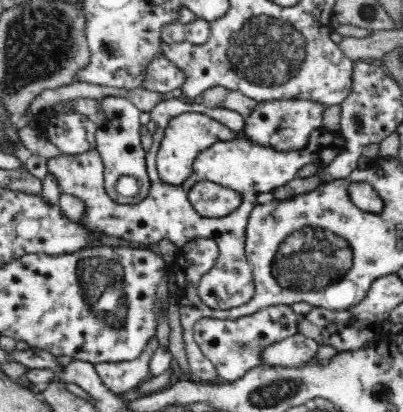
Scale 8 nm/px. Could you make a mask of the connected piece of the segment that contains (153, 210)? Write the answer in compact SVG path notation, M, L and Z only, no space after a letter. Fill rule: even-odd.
M173 97L159 101L159 105L151 111L151 119L155 119L159 127L153 133L153 147L145 155L147 173L151 177L151 189L149 189L149 195L141 203L119 205L119 203L111 201L107 187L105 187L105 163L103 163L103 157L97 149L89 149L79 155L59 155L59 157L49 159L47 161L49 173L55 175L55 181L57 181L63 195L71 195L71 197L77 197L79 201L83 201L85 211L83 211L81 223L87 229L91 229L99 235L105 235L107 239L115 237L115 239L123 239L129 243L139 243L141 247L151 247L153 243L169 241L173 245L177 245L179 249L195 239L213 239L219 245L215 267L209 271L209 275L203 275L199 279L199 283L195 287L195 295L201 299L203 305L217 309L217 311L235 309L239 305L249 303L255 297L255 277L253 277L253 265L249 263L247 251L245 251L245 247L247 247L245 235L247 235L247 223L251 219L253 207L257 205L257 195L259 193L273 193L275 189L297 179L299 169L303 169L305 165L315 165L315 167L331 165L331 161L335 161L335 157L345 153L347 139L343 137L341 131L337 133L337 131L331 131L329 127L319 127L309 135L307 147L295 149L295 151L291 151L291 149L277 151L273 147L265 147L265 145L251 141L251 135L245 131L247 119L241 113L231 111L231 109L223 109L223 107L221 109L207 109L205 105L181 101L181 99L177 101ZM181 113L209 115L211 119L223 123L227 129L231 129L237 135L225 143L221 141L221 143L215 143L209 149L201 151L193 163L191 177L181 185L169 185L169 183L163 183L159 177L155 155L157 155L161 141L163 141L163 129L169 125L169 121L173 117L177 117ZM199 181L213 181L223 187L235 189L237 193L243 195L243 205L235 213L231 213L229 217L223 217L223 219L201 217L189 199L189 191Z

